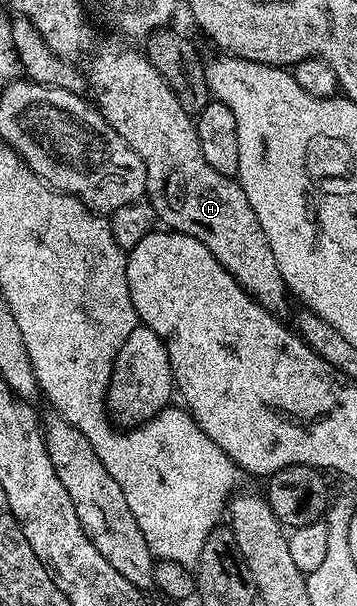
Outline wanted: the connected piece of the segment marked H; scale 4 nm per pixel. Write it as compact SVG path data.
M103 47L89 63L89 87L93 90L94 96L92 95L92 98L95 100L95 106L101 112L105 121L113 126L115 133L119 133L119 137L123 137L123 141L127 141L127 145L131 145L131 149L135 149L135 153L139 153L139 157L145 163L147 202L159 212L160 222L166 228L203 241L203 245L207 245L207 249L211 249L213 256L223 265L223 269L227 269L227 273L231 273L235 277L237 284L263 309L274 313L282 313L281 311L287 310L289 303L291 304L289 288L286 287L283 277L279 273L279 265L275 265L275 253L271 253L271 245L267 245L267 233L263 233L263 225L259 225L259 217L255 217L255 209L251 209L251 201L247 201L247 193L243 193L243 189L236 178L223 173L215 173L215 169L211 169L211 165L207 165L207 161L203 157L203 149L199 149L199 137L197 136L197 125L194 116L187 114L183 109L183 105L179 105L175 93L171 93L167 81L153 68L151 61L145 58L140 50L128 51L125 47L117 49Z

